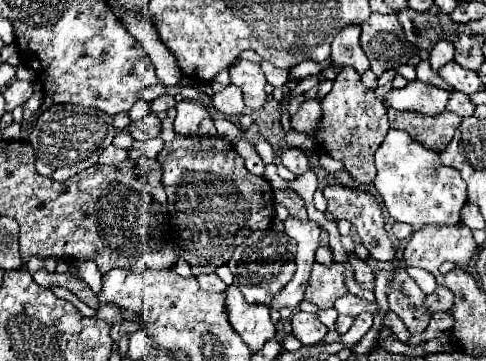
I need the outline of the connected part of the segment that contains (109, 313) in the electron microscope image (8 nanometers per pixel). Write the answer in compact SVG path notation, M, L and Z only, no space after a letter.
M113 303L103 304L97 313L99 313L97 319L107 321L111 327L123 320L121 308Z

